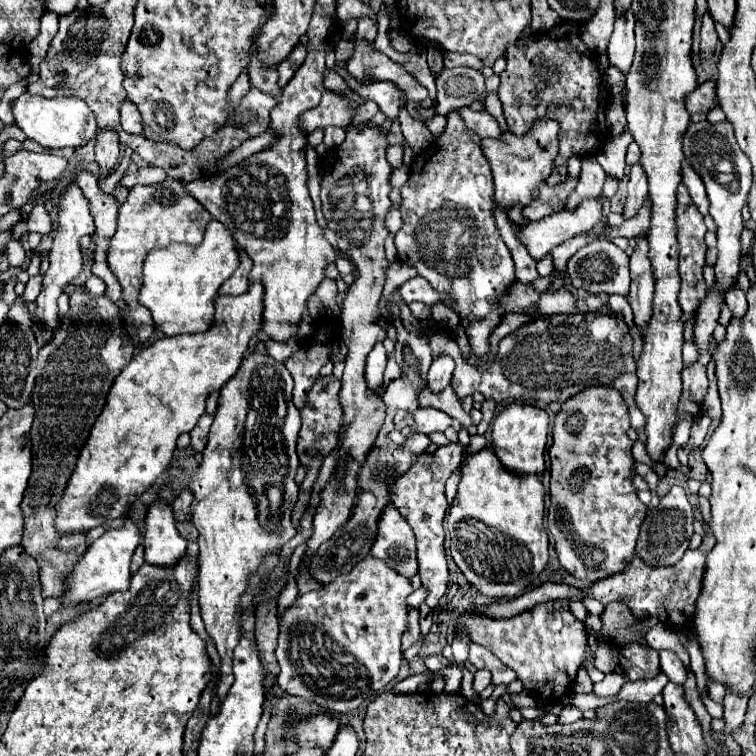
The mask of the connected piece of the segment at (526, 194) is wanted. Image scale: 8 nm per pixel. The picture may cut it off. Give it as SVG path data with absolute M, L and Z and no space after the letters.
M540 120L540 124L532 126L526 136L504 132L500 140L482 138L482 154L486 156L492 168L496 200L506 210L510 210L512 204L530 204L534 200L532 192L552 172L552 164L558 154L558 124L556 120Z

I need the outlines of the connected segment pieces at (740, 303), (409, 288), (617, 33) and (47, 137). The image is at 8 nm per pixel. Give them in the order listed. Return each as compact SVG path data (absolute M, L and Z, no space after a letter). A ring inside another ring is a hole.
M736 286L726 294L726 304L728 304L728 308L732 310L734 316L744 316L746 306L748 306L744 292L740 288L736 288Z
M416 276L416 278L408 280L408 282L404 282L398 288L398 292L400 292L400 298L406 304L410 304L410 302L422 302L426 306L432 306L432 304L436 304L440 300L438 292L422 276Z
M626 10L624 14L616 14L614 32L608 44L610 64L620 68L624 74L628 72L634 56L634 12Z
M24 92L14 104L12 114L16 126L26 134L26 138L38 142L42 148L78 148L84 146L92 136L96 136L96 118L90 108L80 98L44 98Z

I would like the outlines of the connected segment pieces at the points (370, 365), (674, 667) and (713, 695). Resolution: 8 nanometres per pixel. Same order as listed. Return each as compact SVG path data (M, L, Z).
M382 342L374 344L374 348L370 350L368 360L366 360L366 384L370 390L376 390L382 384L386 360L388 360L388 354L386 354Z
M666 650L660 652L660 664L662 664L664 674L668 676L670 682L684 686L684 682L688 678L688 672L686 672L684 664L680 662L680 658L674 652L666 652Z
M710 680L710 682L708 682L708 696L710 696L710 700L722 704L724 692L726 692L724 684L720 684L720 682L716 682L716 680Z

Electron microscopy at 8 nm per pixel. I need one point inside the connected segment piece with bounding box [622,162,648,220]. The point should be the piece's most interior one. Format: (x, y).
(637, 188)

